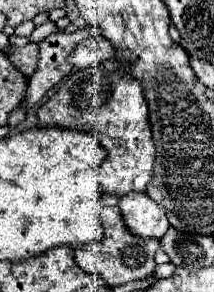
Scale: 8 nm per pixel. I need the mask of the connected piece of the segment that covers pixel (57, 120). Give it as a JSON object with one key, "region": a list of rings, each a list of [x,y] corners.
{"region":[[[101,65],[81,69],[65,77],[59,91],[39,107],[37,119],[41,129],[63,127],[73,131],[89,131],[99,139],[107,151],[105,161],[97,169],[97,181],[103,193],[123,197],[131,191],[145,191],[153,175],[155,145],[139,81],[129,75],[121,77],[115,71],[105,71]]]}

